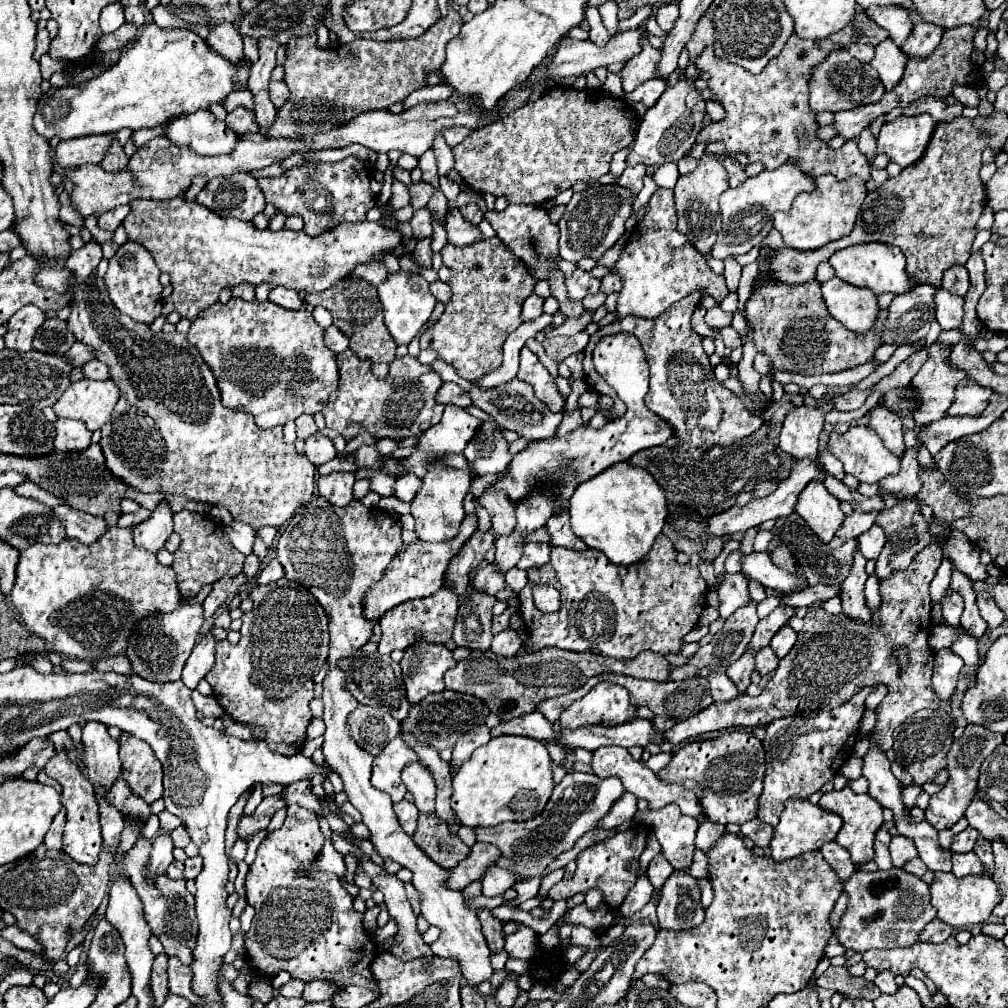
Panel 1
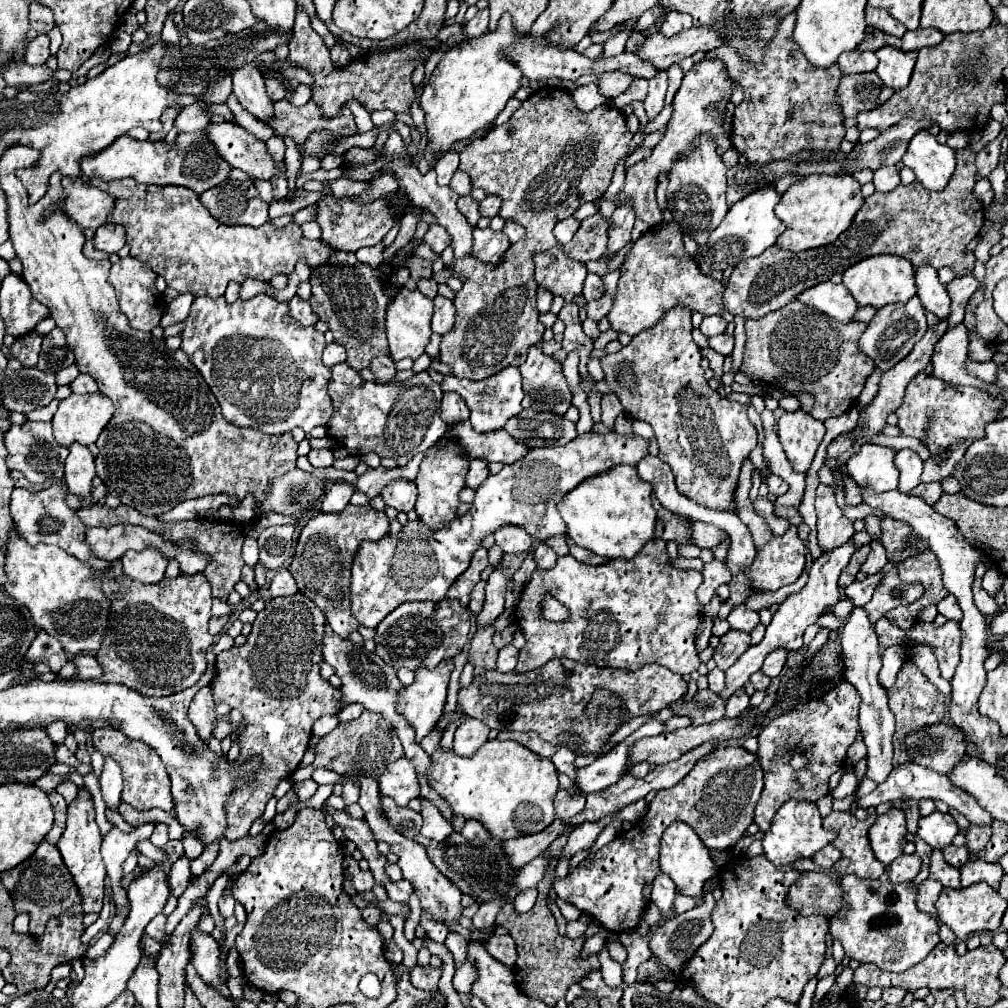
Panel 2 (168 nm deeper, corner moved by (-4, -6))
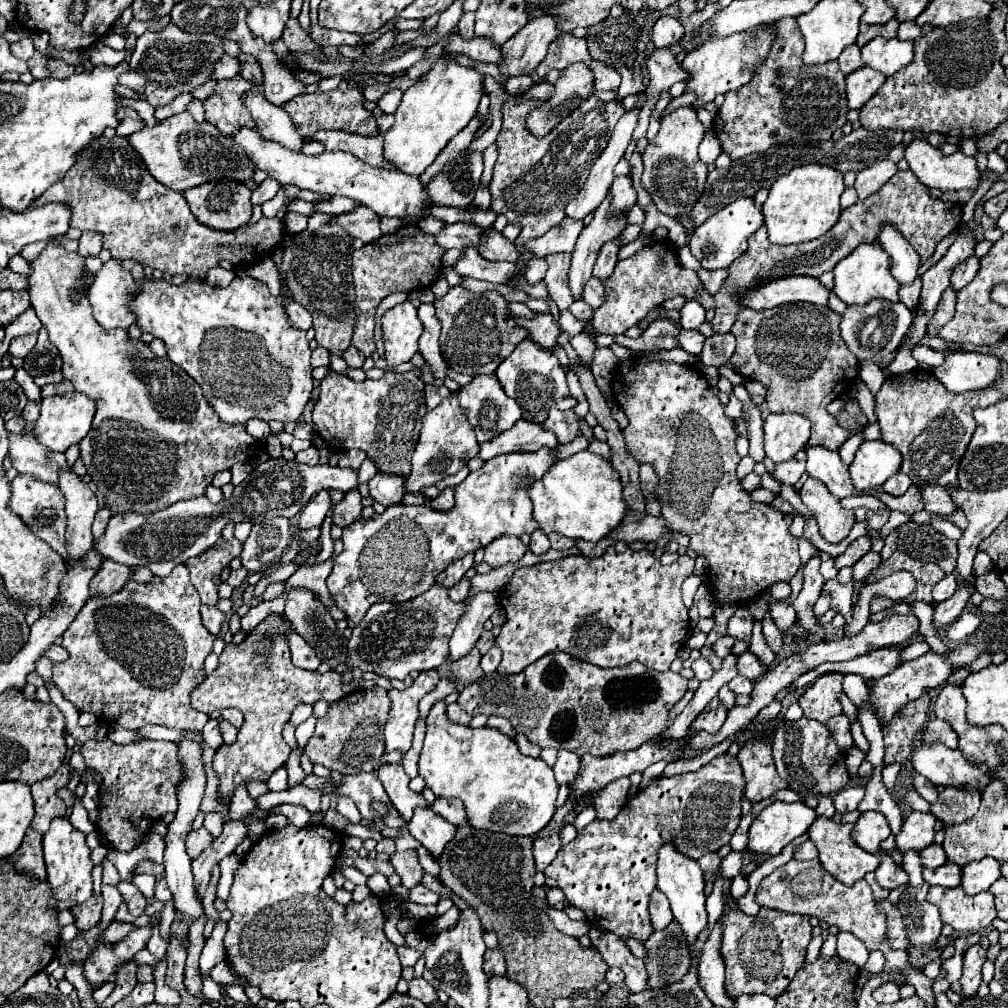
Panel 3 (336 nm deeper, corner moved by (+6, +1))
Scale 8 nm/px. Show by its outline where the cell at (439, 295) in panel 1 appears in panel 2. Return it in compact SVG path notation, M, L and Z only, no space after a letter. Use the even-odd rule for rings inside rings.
M437 295L433 301L435 301L435 315L433 315L431 329L433 333L441 335L441 333L447 333L455 323L455 305L451 299L443 295Z

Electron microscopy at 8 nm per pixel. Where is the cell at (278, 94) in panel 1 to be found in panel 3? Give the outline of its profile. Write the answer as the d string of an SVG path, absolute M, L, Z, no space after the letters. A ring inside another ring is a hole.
M243 52L237 54L237 60L241 60L241 76L249 82L253 80L253 82L261 84L261 68L257 66L257 60L249 54L243 54Z

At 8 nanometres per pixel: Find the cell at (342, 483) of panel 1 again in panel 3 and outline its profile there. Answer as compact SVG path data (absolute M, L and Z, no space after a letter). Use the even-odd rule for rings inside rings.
M321 490L317 496L311 498L311 502L305 506L305 510L301 512L299 516L299 524L297 528L299 530L307 530L307 528L315 528L315 526L321 526L327 510L331 506L331 500L329 500L329 492L327 490Z

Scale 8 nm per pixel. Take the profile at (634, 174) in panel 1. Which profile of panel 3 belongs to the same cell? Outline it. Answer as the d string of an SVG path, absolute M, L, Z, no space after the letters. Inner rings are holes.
M611 240L601 248L597 262L595 262L595 268L593 268L593 276L601 278L601 282L607 280L613 274L615 264L617 264L617 244Z

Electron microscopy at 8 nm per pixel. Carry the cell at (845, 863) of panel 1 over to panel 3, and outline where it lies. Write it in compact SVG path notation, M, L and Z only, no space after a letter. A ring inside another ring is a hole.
M807 840L807 842L803 842L803 844L793 852L793 858L795 858L795 860L813 860L813 858L817 858L817 848L813 846L811 840Z

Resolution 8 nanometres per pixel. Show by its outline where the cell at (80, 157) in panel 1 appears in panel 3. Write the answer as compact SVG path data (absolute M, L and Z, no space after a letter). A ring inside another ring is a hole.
M187 112L167 118L153 128L145 126L143 130L131 134L129 142L147 164L151 176L177 192L211 180L247 182L255 174L255 164L233 138L223 136L215 126L209 126L209 122L195 122Z

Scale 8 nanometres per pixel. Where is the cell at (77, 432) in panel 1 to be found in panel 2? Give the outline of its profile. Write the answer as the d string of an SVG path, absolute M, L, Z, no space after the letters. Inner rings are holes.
M71 443L69 457L65 459L65 481L67 481L67 487L71 493L83 497L83 507L91 505L91 479L93 477L95 477L95 463L93 463L91 451L81 443Z

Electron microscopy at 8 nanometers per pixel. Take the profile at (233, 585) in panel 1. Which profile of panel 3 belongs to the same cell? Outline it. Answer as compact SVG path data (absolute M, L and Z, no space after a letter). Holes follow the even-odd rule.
M203 604L203 606L201 606L201 618L203 618L205 628L207 628L211 634L219 634L219 630L221 630L221 626L223 626L223 620L225 620L225 614L219 612L215 606Z

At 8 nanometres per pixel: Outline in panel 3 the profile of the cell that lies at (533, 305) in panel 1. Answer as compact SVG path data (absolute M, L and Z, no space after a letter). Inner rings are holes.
M531 258L525 268L525 278L529 284L535 284L535 282L543 280L545 272L547 272L547 262L543 258Z

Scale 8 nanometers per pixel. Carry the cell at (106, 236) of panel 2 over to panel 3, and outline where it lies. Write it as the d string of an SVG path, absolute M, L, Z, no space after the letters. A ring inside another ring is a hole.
M83 232L83 236L79 238L77 254L87 258L87 256L99 256L99 252L101 252L101 234L97 234L97 232Z

